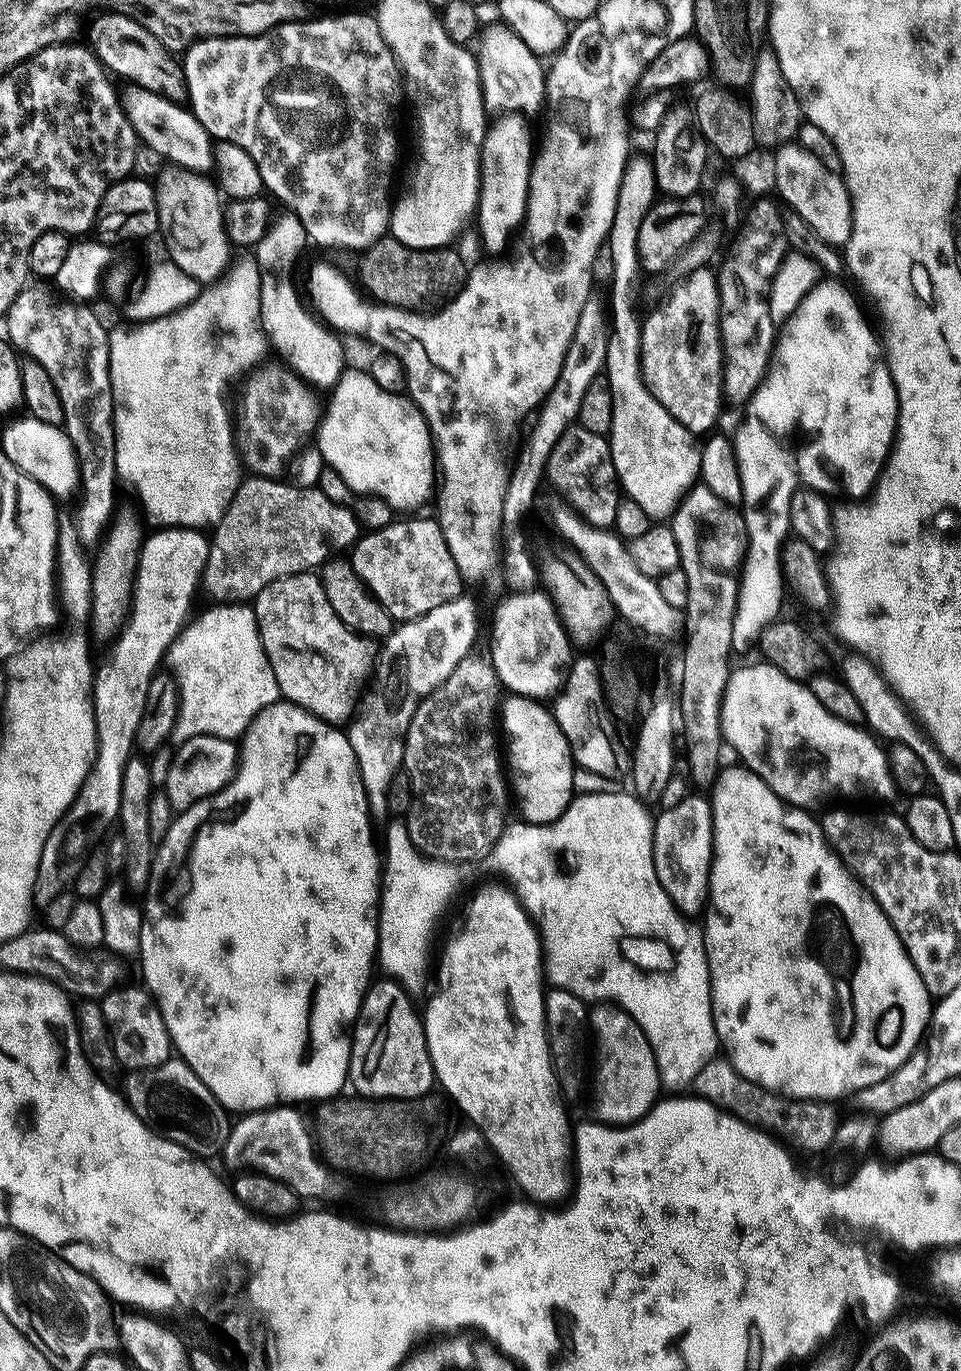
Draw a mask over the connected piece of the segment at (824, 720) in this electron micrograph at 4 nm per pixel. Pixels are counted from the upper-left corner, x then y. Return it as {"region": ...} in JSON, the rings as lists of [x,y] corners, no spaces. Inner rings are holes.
{"region":[[[759,663],[744,664],[741,668],[740,665],[733,667],[732,673],[728,676],[727,688],[724,691],[722,710],[724,743],[729,749],[733,748],[740,755],[739,763],[743,767],[749,768],[754,774],[758,774],[758,778],[762,778],[766,782],[766,786],[770,786],[770,790],[774,790],[774,794],[778,794],[785,804],[790,804],[793,808],[816,810],[819,804],[825,803],[824,805],[827,805],[832,802],[827,802],[827,800],[832,800],[835,796],[869,796],[872,800],[892,800],[895,796],[898,796],[896,779],[892,777],[892,771],[888,765],[888,753],[882,747],[881,741],[871,731],[834,718],[834,714],[830,714],[830,710],[826,710],[826,706],[822,706],[822,702],[818,702],[818,698],[814,698],[814,694],[810,694],[807,683],[790,678],[770,663]]]}

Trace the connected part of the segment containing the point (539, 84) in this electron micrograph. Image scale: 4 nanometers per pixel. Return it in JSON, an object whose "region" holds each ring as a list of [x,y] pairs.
{"region":[[[502,22],[495,23],[483,29],[484,46],[478,51],[484,107],[492,114],[522,114],[518,112],[536,112],[539,108],[541,111],[546,104],[546,68],[540,65],[541,57],[534,55],[530,46]]]}

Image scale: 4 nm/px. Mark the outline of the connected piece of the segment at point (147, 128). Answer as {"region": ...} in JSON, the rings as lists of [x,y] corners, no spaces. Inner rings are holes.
{"region":[[[135,86],[123,93],[122,103],[128,121],[134,126],[139,143],[152,152],[157,152],[169,165],[185,168],[191,172],[207,173],[210,157],[214,152],[214,141],[198,118],[183,103],[167,100],[158,92]]]}

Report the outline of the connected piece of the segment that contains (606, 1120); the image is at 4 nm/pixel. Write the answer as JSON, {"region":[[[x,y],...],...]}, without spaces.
{"region":[[[600,1002],[591,1009],[590,1032],[594,1040],[596,1036],[597,1044],[595,1119],[609,1126],[623,1126],[641,1120],[654,1107],[662,1092],[658,1062],[654,1062],[654,1050],[650,1050],[642,1026],[616,1005]]]}

